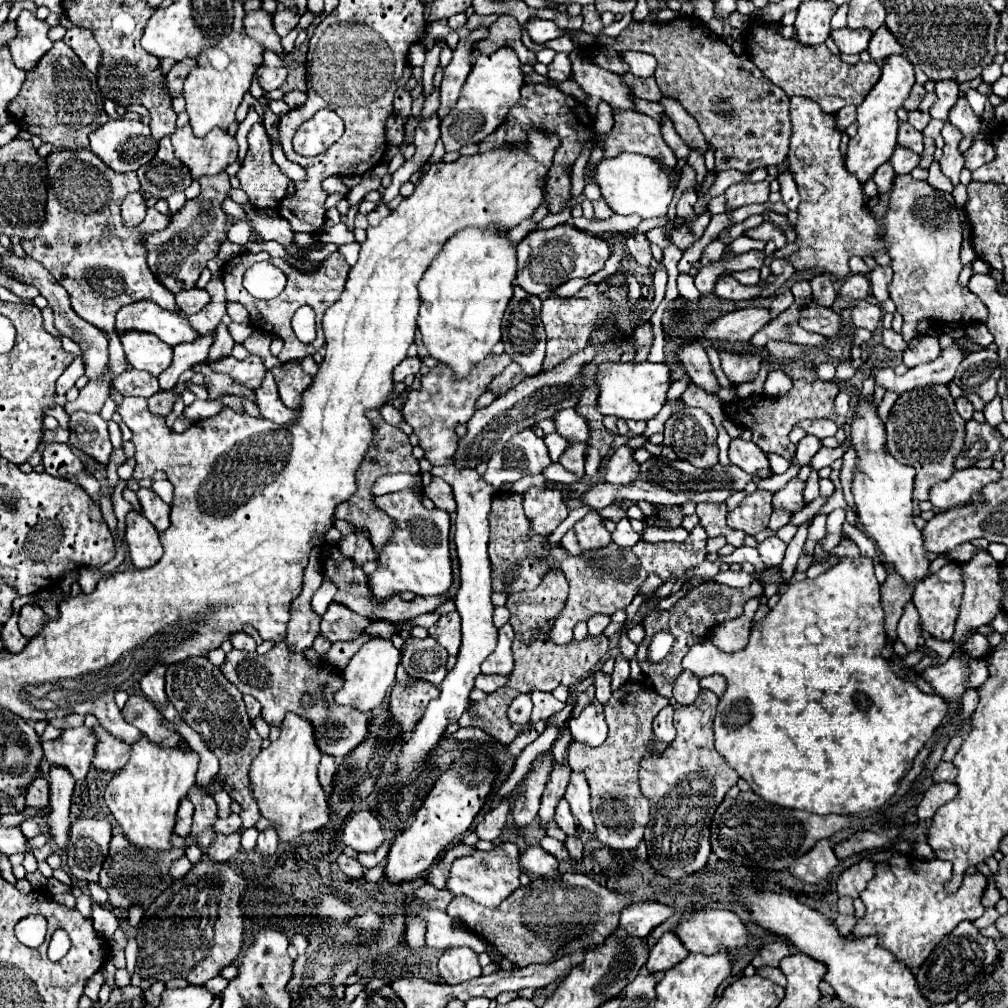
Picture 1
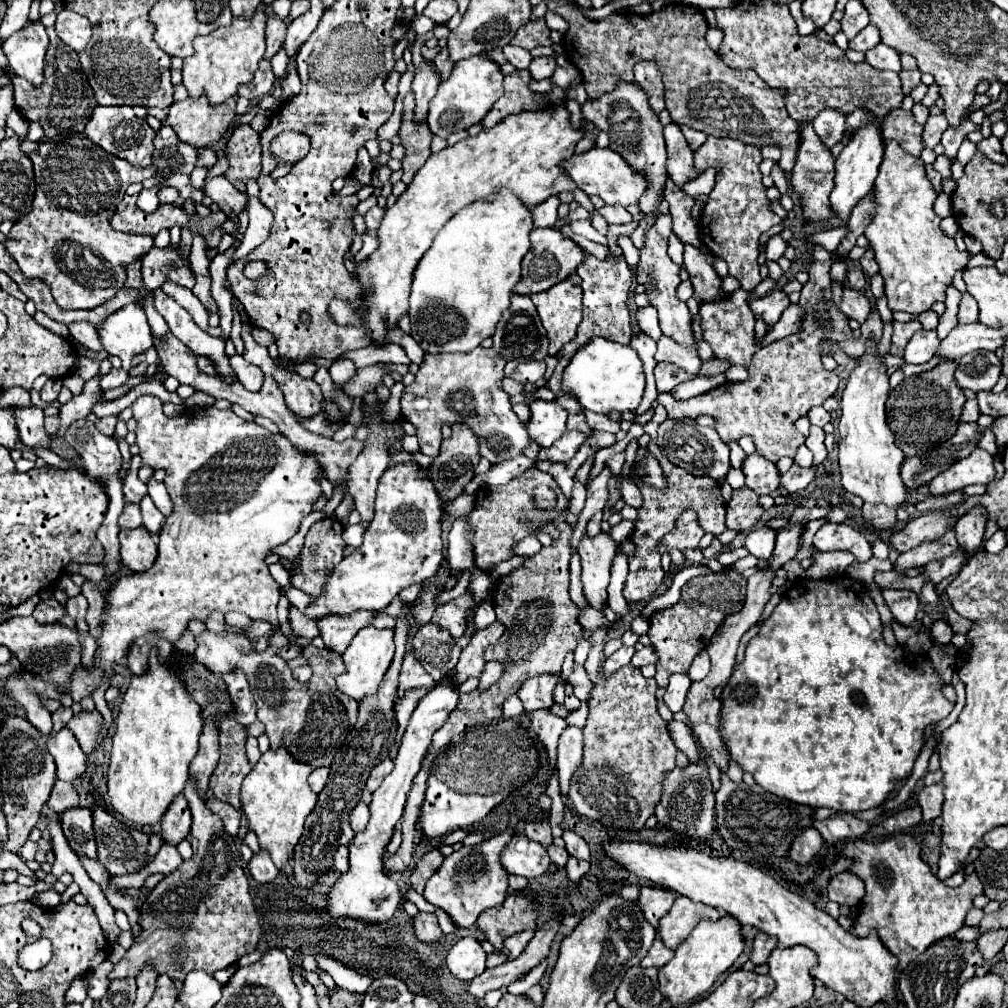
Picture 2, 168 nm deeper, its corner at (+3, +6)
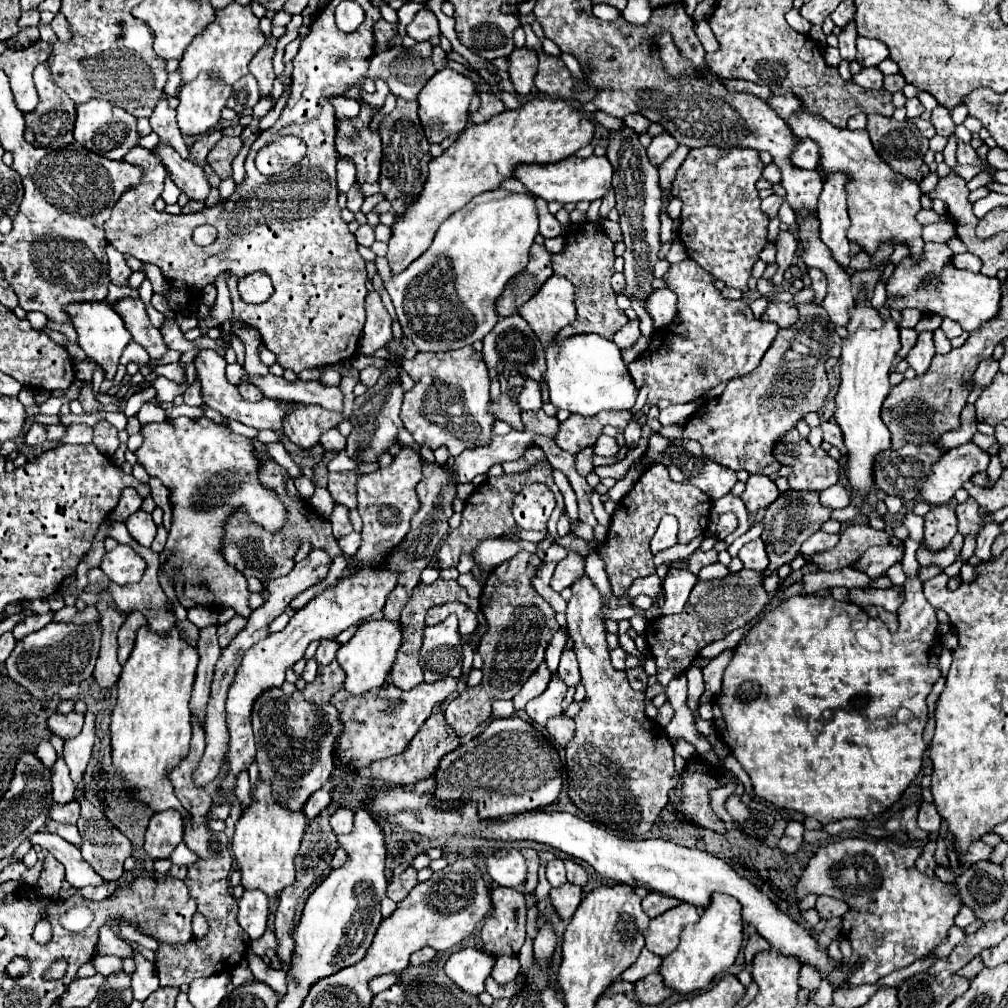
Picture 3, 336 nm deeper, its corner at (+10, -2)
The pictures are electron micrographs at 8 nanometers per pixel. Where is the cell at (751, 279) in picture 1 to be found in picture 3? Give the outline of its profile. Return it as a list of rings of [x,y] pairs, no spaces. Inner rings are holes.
[[[704,146],[690,150],[670,188],[672,196],[682,200],[678,240],[684,242],[688,258],[698,262],[698,266],[710,272],[716,280],[724,280],[726,286],[742,292],[748,292],[752,266],[766,246],[768,234],[768,218],[760,212],[760,198],[756,190],[762,170],[764,164],[754,148],[722,150],[716,146]]]

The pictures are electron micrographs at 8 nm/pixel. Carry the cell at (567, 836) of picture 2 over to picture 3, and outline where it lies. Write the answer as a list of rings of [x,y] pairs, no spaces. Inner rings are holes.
[[[566,860],[566,870],[568,870],[568,882],[570,884],[576,884],[576,886],[584,886],[586,884],[588,874],[586,874],[586,870],[582,866],[578,866],[572,860]]]

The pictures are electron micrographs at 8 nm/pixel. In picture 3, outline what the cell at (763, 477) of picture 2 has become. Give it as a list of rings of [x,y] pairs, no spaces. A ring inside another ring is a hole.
[[[752,474],[746,482],[746,490],[740,496],[740,500],[744,502],[748,512],[758,512],[762,508],[766,508],[770,502],[774,502],[774,498],[778,498],[778,488],[776,484],[768,478],[768,476],[758,476]]]

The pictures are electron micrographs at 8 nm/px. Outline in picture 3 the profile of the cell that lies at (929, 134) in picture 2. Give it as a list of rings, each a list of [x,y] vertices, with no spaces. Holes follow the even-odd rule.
[[[936,106],[936,108],[932,110],[932,120],[930,120],[930,122],[934,124],[936,134],[946,136],[946,138],[954,134],[956,124],[952,122],[952,116],[950,116],[950,110],[948,110],[948,108],[944,108],[944,106]]]

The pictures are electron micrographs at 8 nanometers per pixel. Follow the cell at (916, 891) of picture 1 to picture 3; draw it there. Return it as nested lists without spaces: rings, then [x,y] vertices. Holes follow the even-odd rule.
[[[848,838],[834,844],[824,844],[810,858],[802,876],[794,886],[796,900],[802,900],[806,894],[816,896],[834,896],[844,900],[850,908],[842,916],[842,936],[850,940],[852,956],[848,966],[854,968],[854,974],[848,976],[848,986],[860,984],[876,984],[882,976],[904,968],[920,958],[924,958],[930,950],[934,950],[946,936],[954,924],[954,916],[958,914],[962,902],[954,892],[952,884],[944,884],[938,876],[928,876],[916,870],[916,848],[904,846],[898,842],[868,842],[860,838]]]

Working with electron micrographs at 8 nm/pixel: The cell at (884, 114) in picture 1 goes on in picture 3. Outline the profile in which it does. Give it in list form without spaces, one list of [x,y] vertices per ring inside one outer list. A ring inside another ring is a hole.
[[[832,174],[824,182],[824,190],[818,198],[816,210],[822,242],[830,248],[832,258],[840,266],[848,266],[850,244],[846,238],[846,230],[850,226],[850,218],[846,214],[846,182],[842,182],[842,174]]]

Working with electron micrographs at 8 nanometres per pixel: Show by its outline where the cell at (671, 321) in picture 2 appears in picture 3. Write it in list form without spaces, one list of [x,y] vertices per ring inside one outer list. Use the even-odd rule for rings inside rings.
[[[624,128],[622,132],[610,132],[610,144],[608,154],[614,168],[612,186],[616,188],[616,210],[620,214],[620,226],[624,234],[624,278],[626,278],[626,290],[624,294],[634,294],[644,304],[646,298],[652,292],[652,270],[658,262],[658,250],[660,250],[660,204],[662,204],[662,192],[658,186],[658,168],[650,164],[646,158],[646,148],[640,144],[634,130]]]

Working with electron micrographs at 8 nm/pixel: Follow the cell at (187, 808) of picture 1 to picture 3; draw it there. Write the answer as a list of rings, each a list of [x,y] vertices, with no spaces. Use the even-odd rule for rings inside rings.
[[[176,810],[156,812],[150,818],[146,830],[144,850],[152,860],[170,858],[172,850],[182,842],[182,836],[184,836],[184,822],[180,818],[180,812]]]

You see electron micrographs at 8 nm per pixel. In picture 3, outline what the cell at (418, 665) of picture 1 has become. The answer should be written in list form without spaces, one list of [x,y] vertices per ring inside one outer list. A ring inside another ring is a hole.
[[[454,614],[424,630],[420,666],[424,670],[424,682],[462,676],[462,636],[458,634],[458,618]]]

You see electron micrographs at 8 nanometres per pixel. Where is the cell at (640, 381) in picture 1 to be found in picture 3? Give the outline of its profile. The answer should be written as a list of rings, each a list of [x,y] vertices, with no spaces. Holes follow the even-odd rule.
[[[578,334],[564,340],[552,338],[546,348],[544,380],[550,388],[550,402],[556,408],[582,416],[596,416],[602,410],[632,408],[638,396],[620,356],[620,348],[598,334]]]

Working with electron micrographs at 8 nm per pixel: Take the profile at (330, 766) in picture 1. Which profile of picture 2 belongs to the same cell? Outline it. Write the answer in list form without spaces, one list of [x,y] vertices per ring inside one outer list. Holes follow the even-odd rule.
[[[327,766],[315,768],[315,770],[311,772],[311,776],[309,776],[309,786],[311,786],[311,790],[319,794],[319,792],[323,790],[325,782],[327,782],[327,776],[329,776],[329,768],[327,768]]]

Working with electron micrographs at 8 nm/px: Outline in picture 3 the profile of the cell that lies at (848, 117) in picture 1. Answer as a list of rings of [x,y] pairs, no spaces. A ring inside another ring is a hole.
[[[800,142],[790,154],[790,162],[802,170],[816,170],[818,166],[818,146],[814,142]]]

